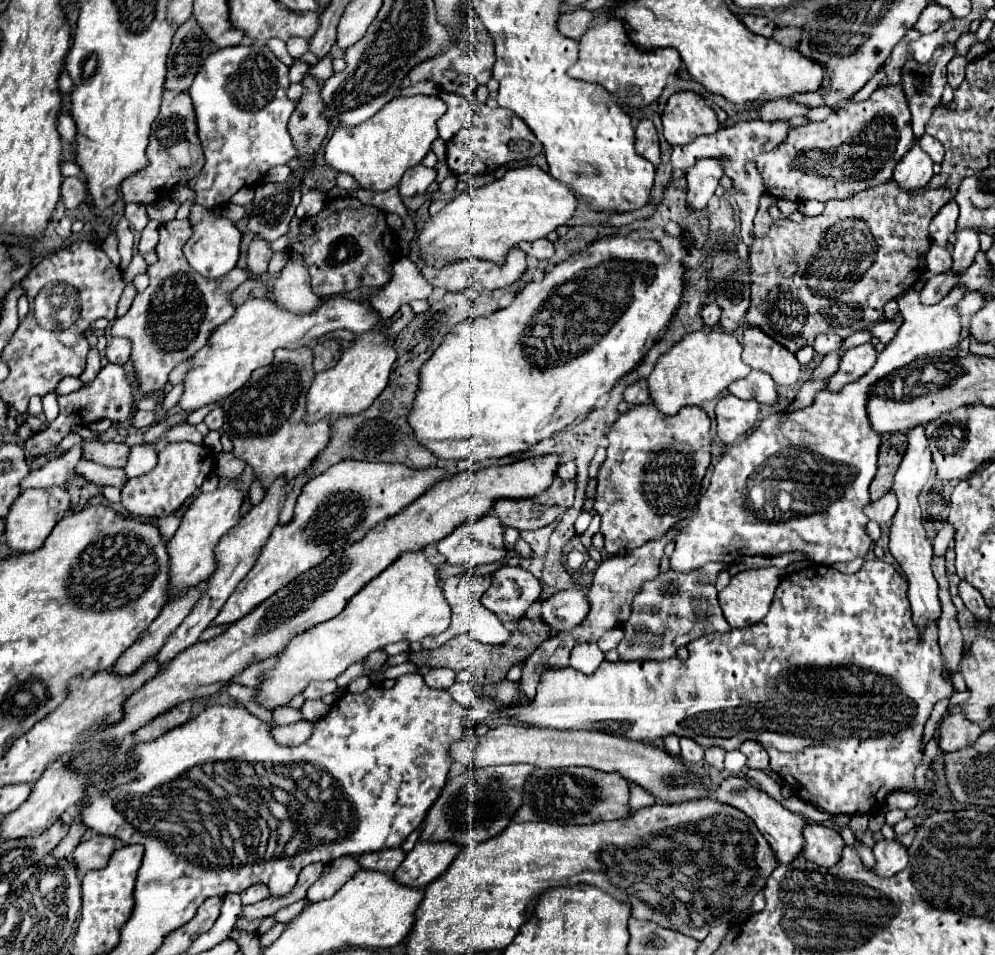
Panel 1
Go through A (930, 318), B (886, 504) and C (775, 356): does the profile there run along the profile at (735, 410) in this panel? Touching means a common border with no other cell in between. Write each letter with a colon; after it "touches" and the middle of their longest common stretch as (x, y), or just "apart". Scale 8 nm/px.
A: touches (747, 433)
B: apart
C: apart

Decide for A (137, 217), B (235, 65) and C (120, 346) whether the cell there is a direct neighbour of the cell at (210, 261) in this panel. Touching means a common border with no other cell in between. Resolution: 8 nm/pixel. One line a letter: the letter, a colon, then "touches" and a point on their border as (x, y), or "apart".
A: apart
B: touches (202, 205)
C: apart

